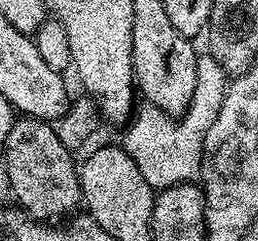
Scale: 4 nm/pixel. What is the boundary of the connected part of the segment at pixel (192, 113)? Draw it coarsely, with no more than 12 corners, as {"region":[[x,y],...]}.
{"region":[[199,56],[179,118],[139,104],[121,148],[136,164],[201,166],[228,75]]}

